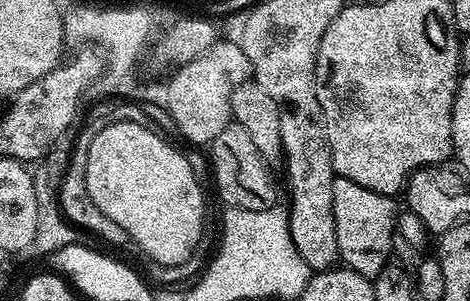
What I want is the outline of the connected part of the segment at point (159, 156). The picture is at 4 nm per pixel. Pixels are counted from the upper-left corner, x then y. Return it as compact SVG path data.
M119 120L110 126L106 126L106 130L98 132L98 138L94 138L94 143L90 145L86 158L86 190L90 190L90 198L94 198L94 206L98 206L98 210L102 210L102 214L106 214L106 218L118 222L118 226L122 226L125 237L129 241L133 240L148 255L149 261L165 264L166 267L178 266L179 264L187 265L188 259L195 254L196 247L199 246L200 239L204 236L204 192L200 189L203 188L202 181L194 174L188 157L183 151L180 153L174 145L167 144L158 133L151 132L150 129L143 128L144 126L143 123L135 120Z

